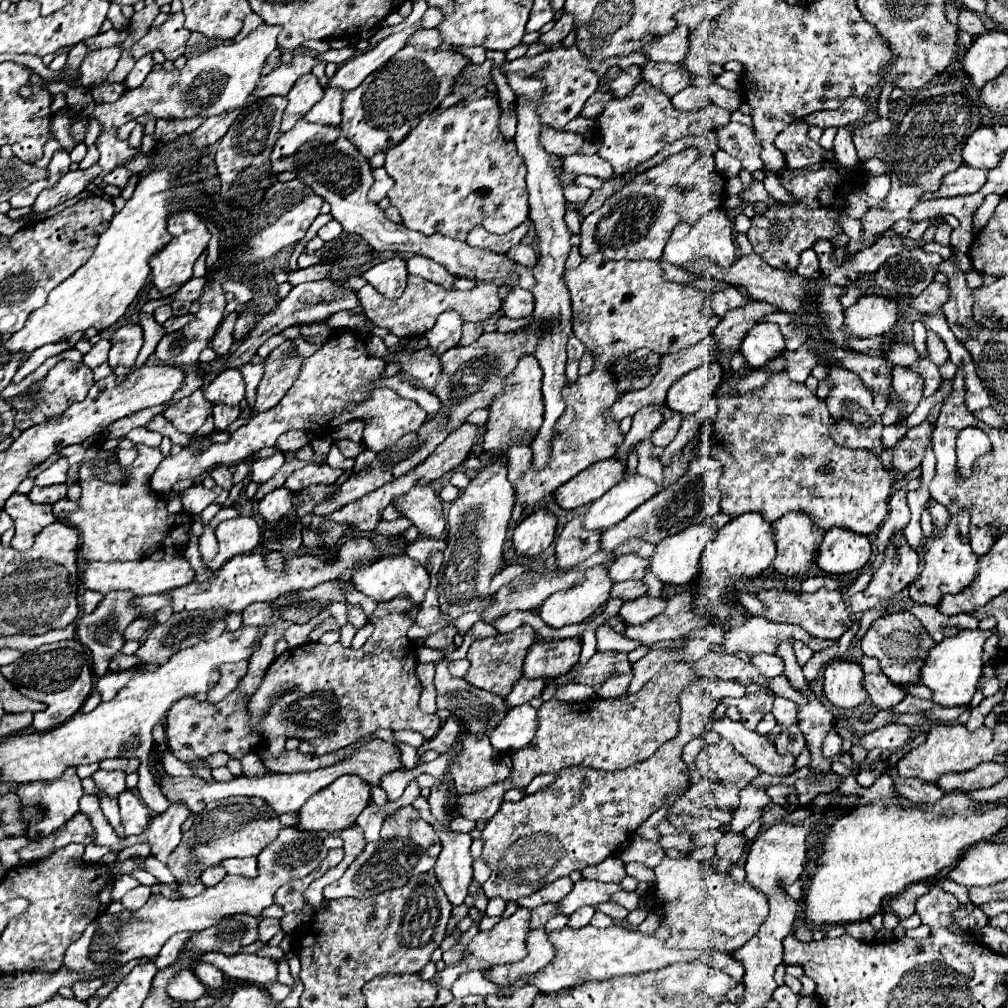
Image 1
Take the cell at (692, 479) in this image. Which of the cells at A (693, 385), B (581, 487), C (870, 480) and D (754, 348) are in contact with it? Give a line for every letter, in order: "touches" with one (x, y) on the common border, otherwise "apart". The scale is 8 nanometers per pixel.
A: apart
B: apart
C: touches (719, 477)
D: apart

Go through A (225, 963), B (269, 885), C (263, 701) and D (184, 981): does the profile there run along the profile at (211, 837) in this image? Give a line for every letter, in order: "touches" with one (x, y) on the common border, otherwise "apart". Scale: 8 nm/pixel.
A: apart
B: touches (269, 842)
C: apart
D: apart

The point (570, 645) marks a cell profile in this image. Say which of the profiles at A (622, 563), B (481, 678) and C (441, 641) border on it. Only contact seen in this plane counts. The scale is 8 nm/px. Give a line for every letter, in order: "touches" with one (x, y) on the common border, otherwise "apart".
A: apart
B: touches (525, 657)
C: apart

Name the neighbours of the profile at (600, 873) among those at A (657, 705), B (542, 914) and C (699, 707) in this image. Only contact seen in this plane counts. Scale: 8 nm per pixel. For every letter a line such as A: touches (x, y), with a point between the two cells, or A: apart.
A: apart
B: apart
C: touches (599, 862)

